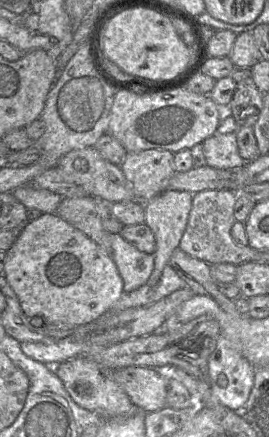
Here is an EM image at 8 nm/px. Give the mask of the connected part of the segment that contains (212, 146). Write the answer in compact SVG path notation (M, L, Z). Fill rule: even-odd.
M214 133L203 143L207 165L216 169L243 167L246 162L239 154L235 133Z

